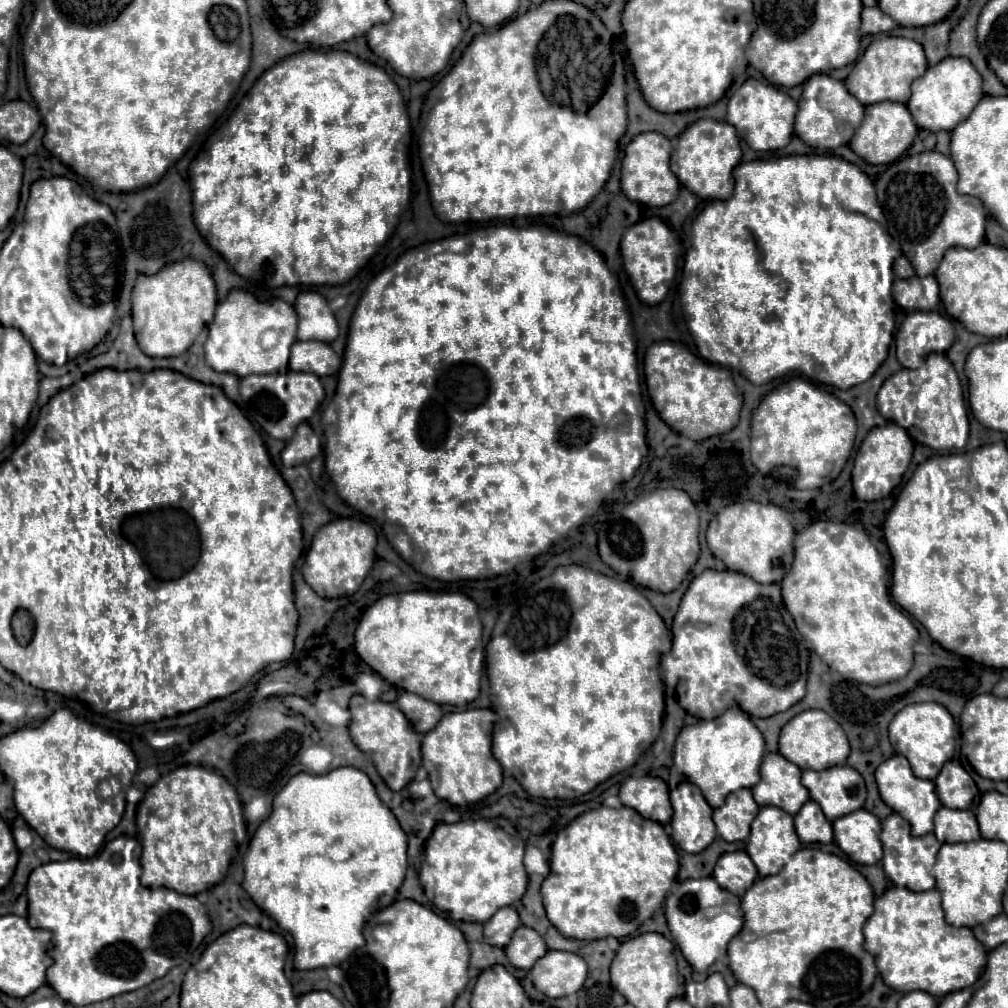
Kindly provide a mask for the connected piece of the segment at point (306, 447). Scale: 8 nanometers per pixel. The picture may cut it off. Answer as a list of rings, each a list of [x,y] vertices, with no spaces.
[[[302,422],[296,428],[296,436],[286,444],[282,450],[282,464],[284,466],[296,466],[296,464],[308,464],[316,454],[320,454],[322,442],[318,434],[312,430],[308,422]]]

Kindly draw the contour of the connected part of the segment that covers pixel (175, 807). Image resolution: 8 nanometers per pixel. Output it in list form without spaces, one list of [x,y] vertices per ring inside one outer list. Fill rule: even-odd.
[[[196,764],[179,766],[168,774],[161,776],[154,786],[150,786],[150,788],[148,788],[148,792],[144,794],[144,800],[140,802],[140,806],[138,806],[136,812],[138,840],[140,840],[140,844],[142,844],[142,856],[140,856],[142,878],[140,878],[140,882],[142,882],[144,886],[152,886],[152,884],[154,884],[154,886],[166,886],[166,888],[172,888],[172,890],[176,890],[176,892],[180,892],[180,894],[200,894],[200,892],[204,892],[204,890],[212,888],[214,884],[218,884],[218,882],[226,876],[228,866],[230,866],[230,860],[232,860],[232,855],[245,854],[244,852],[248,845],[246,842],[249,837],[247,835],[247,839],[238,844],[236,849],[236,840],[234,840],[234,822],[232,822],[230,806],[228,806],[228,802],[226,802],[226,796],[224,796],[224,794],[226,794],[226,780],[224,780],[224,776],[220,776],[216,770]]]

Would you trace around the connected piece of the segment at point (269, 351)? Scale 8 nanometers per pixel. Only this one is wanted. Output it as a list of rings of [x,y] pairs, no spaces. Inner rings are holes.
[[[234,288],[216,308],[216,316],[208,326],[208,340],[204,344],[206,350],[206,364],[216,372],[232,372],[236,376],[248,374],[268,374],[268,372],[288,372],[288,354],[290,346],[296,342],[296,324],[298,316],[292,304],[274,298],[274,300],[260,300],[254,294]]]

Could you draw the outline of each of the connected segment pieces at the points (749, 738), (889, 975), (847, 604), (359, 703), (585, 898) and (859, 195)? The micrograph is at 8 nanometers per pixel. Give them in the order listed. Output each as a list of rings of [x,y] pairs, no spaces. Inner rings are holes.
[[[732,706],[714,720],[700,720],[698,724],[684,726],[674,746],[674,768],[704,792],[704,798],[712,808],[724,804],[728,794],[740,788],[752,788],[760,780],[762,758],[764,738],[750,716],[738,706]]]
[[[892,886],[874,902],[874,914],[864,924],[864,948],[874,956],[886,986],[898,992],[924,990],[936,998],[972,986],[984,966],[986,948],[970,928],[952,928],[944,920],[940,892],[912,892]]]
[[[814,522],[796,534],[794,548],[792,570],[780,582],[782,600],[788,612],[796,616],[796,628],[804,640],[812,644],[814,652],[844,678],[856,682],[876,686],[904,678],[914,662],[912,644],[918,640],[918,630],[904,612],[892,604],[886,570],[882,586],[882,560],[870,538],[844,522]]]
[[[356,694],[350,700],[350,736],[354,740],[354,744],[370,754],[370,758],[376,764],[378,774],[382,776],[382,780],[386,782],[386,786],[390,790],[402,790],[416,774],[416,770],[420,768],[420,742],[422,736],[412,728],[412,724],[408,724],[406,716],[388,702],[376,700],[370,702],[364,696]]]
[[[600,806],[600,808],[594,808],[590,812],[584,812],[580,814],[578,818],[574,818],[564,830],[558,832],[554,844],[552,844],[552,858],[550,858],[550,874],[546,876],[544,884],[542,884],[542,898],[544,898],[544,908],[546,908],[546,914],[548,914],[548,920],[558,928],[558,932],[562,932],[566,938],[578,938],[578,940],[596,940],[596,938],[608,938],[608,936],[614,936],[614,938],[624,938],[628,934],[632,934],[646,918],[650,918],[654,914],[654,910],[662,904],[662,900],[666,898],[674,878],[676,878],[676,872],[678,872],[678,854],[672,846],[672,840],[666,836],[664,828],[660,824],[656,824],[654,820],[644,820],[636,810],[632,808],[608,808],[608,806]]]
[[[806,154],[806,156],[784,156],[774,160],[752,160],[742,162],[734,168],[736,188],[732,198],[710,202],[692,222],[691,245],[685,255],[684,270],[679,287],[680,304],[684,321],[696,342],[698,352],[710,364],[738,370],[752,384],[766,384],[788,372],[802,374],[814,382],[830,384],[840,390],[848,390],[856,384],[866,382],[886,360],[894,332],[894,260],[902,256],[900,244],[888,236],[884,228],[884,214],[876,200],[872,180],[852,162],[832,154]]]

